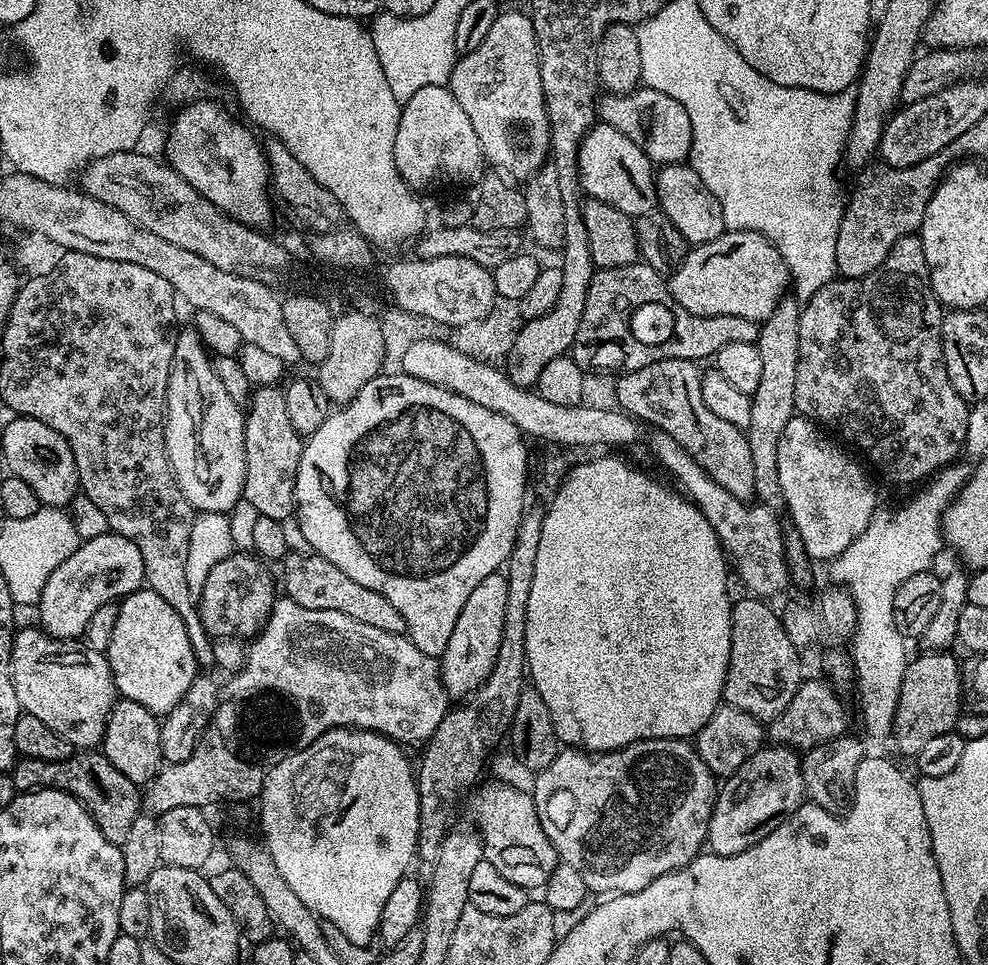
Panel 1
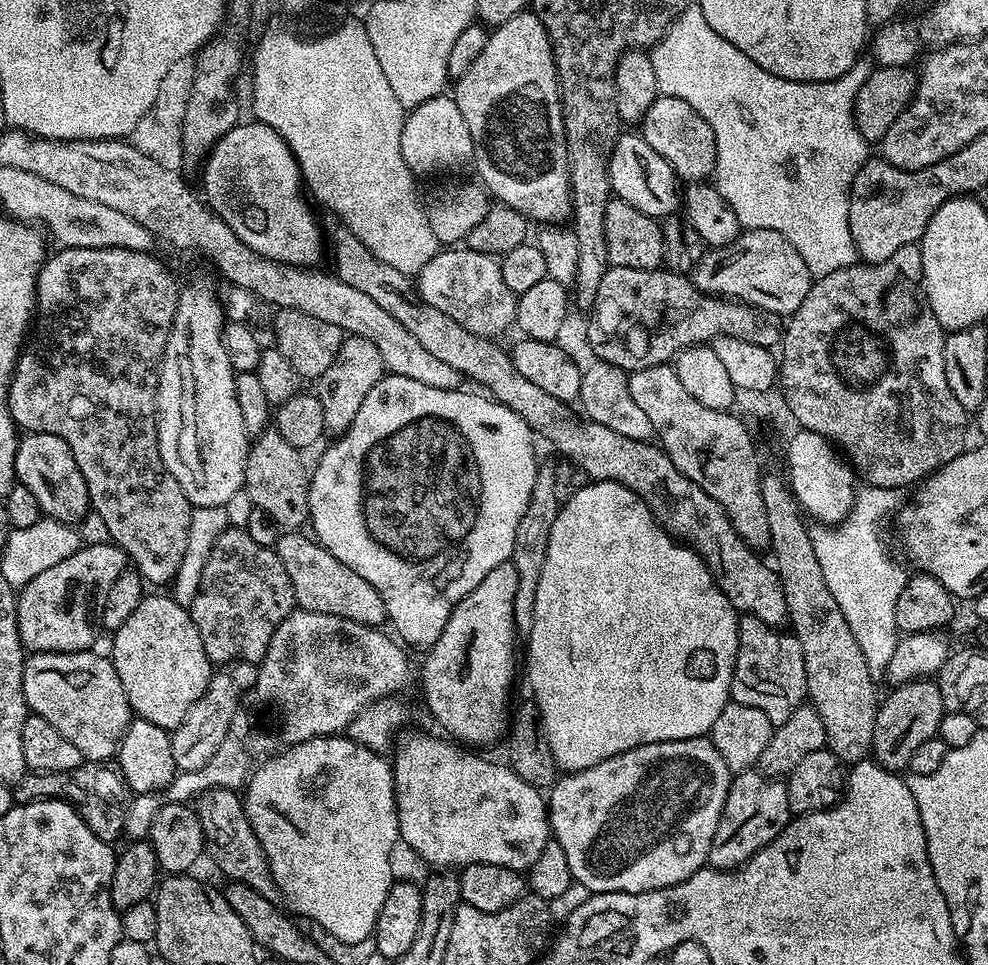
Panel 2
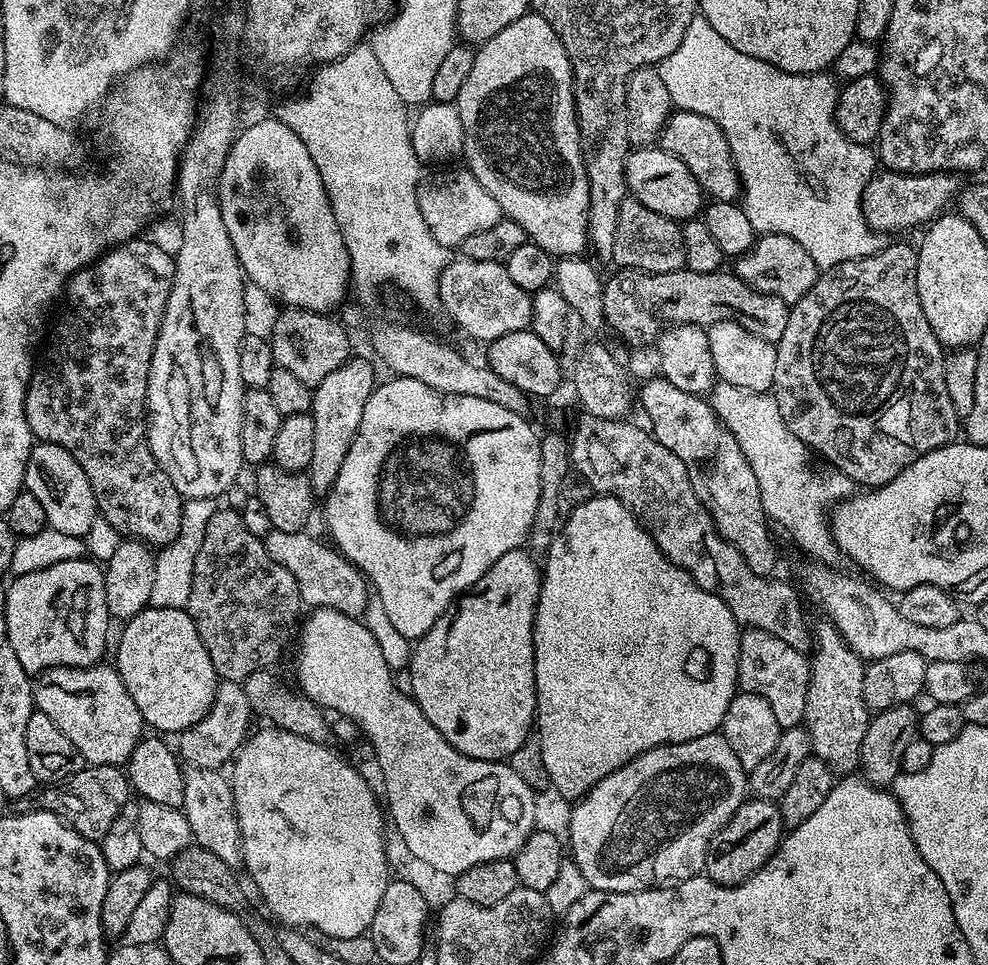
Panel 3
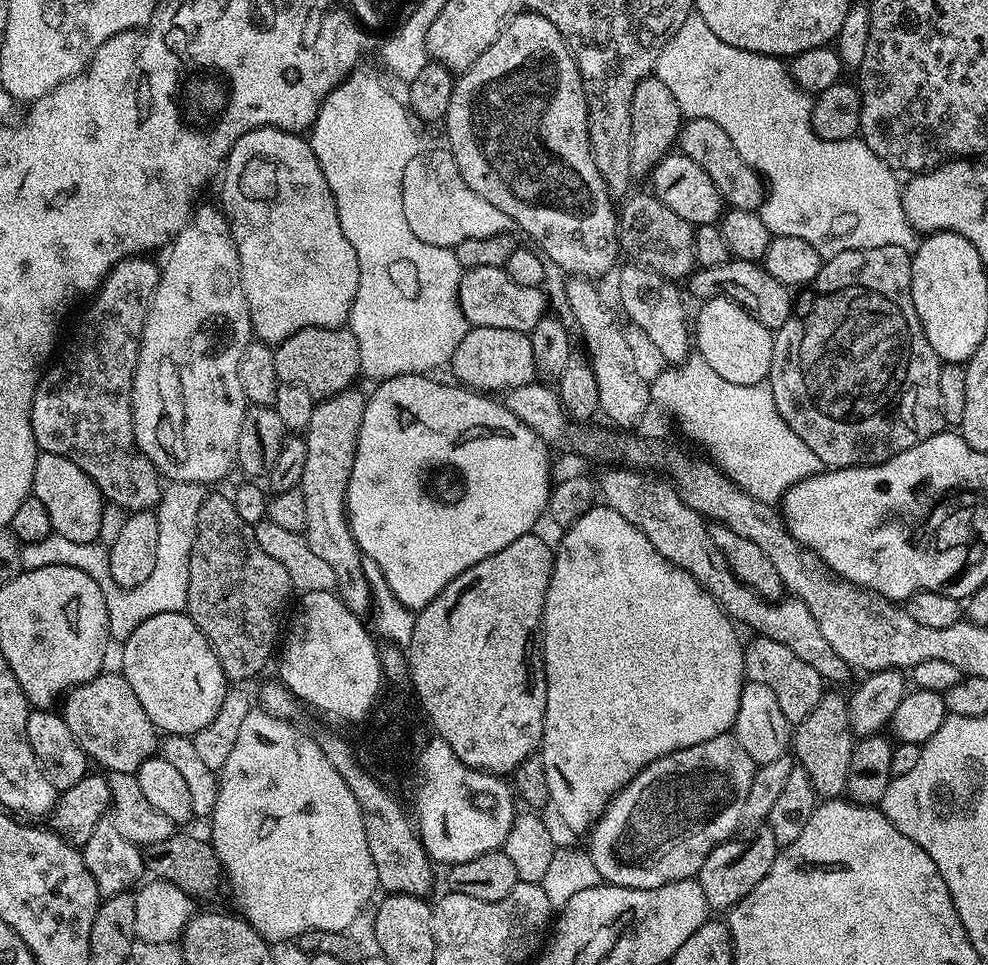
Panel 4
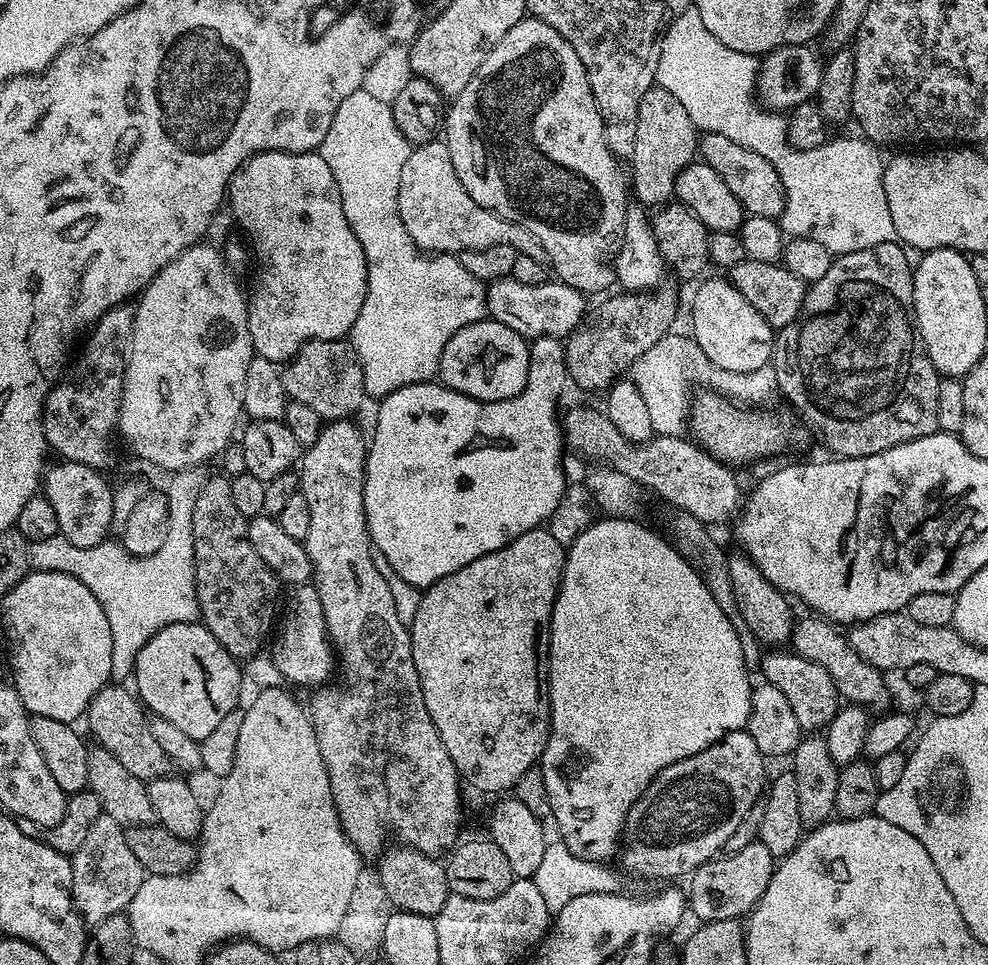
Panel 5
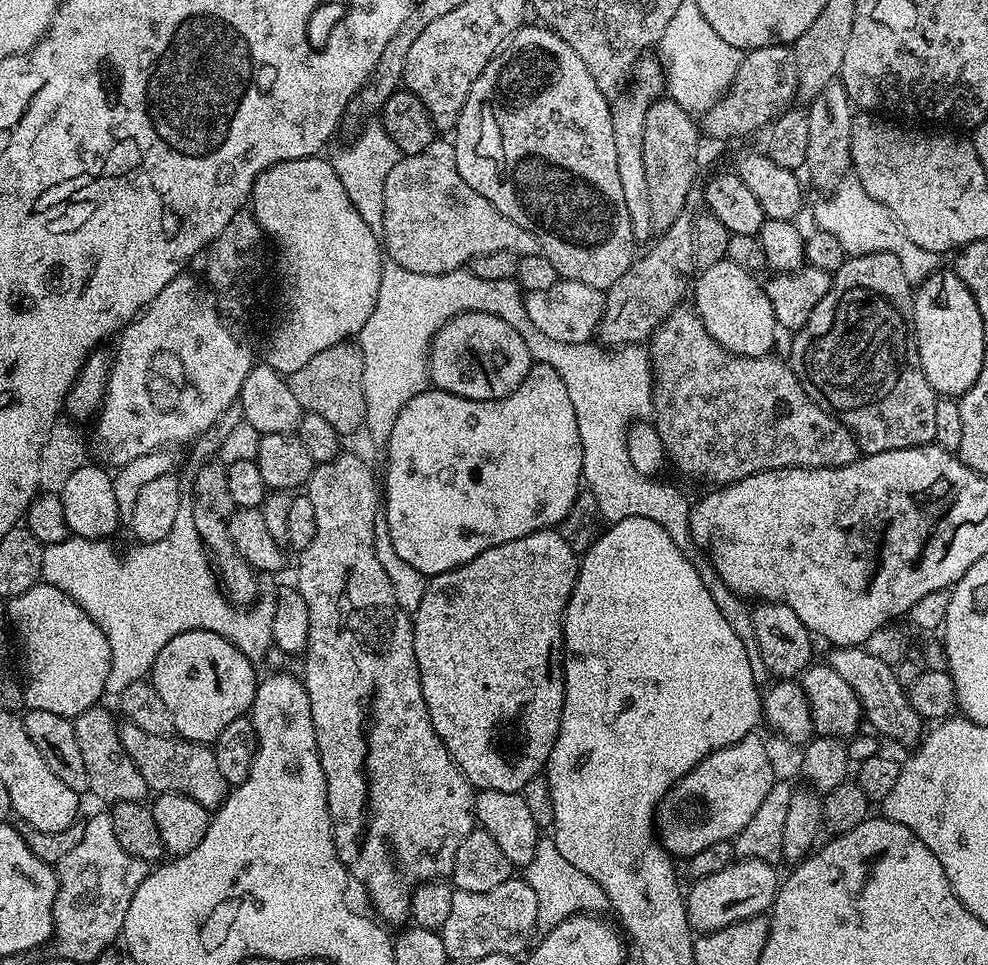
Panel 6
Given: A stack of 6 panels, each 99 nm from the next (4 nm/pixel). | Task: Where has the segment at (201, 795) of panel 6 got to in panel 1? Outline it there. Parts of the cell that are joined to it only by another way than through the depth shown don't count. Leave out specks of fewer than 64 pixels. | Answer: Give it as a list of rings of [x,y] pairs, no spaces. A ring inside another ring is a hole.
[[[39,627],[24,628],[15,633],[12,638],[12,681],[14,682],[14,694],[18,694],[18,702],[24,712],[34,714],[34,718],[39,718],[41,722],[46,722],[46,726],[50,726],[50,730],[54,730],[58,734],[62,734],[62,738],[66,738],[66,742],[72,744],[73,749],[76,750],[92,750],[104,743],[104,731],[106,730],[106,722],[108,716],[112,712],[112,708],[117,702],[118,693],[116,690],[116,683],[112,677],[112,671],[108,665],[108,658],[105,653],[95,652],[83,642],[76,640],[55,640],[53,636],[49,636],[47,632],[41,630]]]

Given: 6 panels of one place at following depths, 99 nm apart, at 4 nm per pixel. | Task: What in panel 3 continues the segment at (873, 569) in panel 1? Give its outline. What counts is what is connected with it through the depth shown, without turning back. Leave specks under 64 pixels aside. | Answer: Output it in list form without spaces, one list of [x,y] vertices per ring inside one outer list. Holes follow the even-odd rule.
[[[717,382],[712,386],[710,403],[726,430],[734,434],[738,446],[742,448],[742,454],[746,454],[750,470],[759,475],[764,505],[776,504],[777,518],[784,520],[785,530],[812,555],[809,557],[813,561],[835,565],[835,560],[841,559],[842,553],[836,545],[836,539],[832,537],[830,520],[826,513],[830,508],[828,499],[836,492],[837,477],[812,476],[812,468],[808,465],[810,450],[793,434],[790,426],[782,422],[775,396]]]

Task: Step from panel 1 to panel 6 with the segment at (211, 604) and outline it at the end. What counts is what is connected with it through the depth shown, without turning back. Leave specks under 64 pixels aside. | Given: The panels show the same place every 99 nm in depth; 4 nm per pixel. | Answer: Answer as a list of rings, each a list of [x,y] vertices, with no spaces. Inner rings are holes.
[[[218,457],[203,463],[193,473],[192,489],[192,513],[194,514],[194,526],[198,530],[200,540],[209,552],[223,591],[228,598],[238,606],[251,605],[259,595],[257,573],[252,565],[241,558],[237,548],[230,538],[228,520],[235,511],[235,504],[230,498],[230,490],[227,487],[227,465]]]

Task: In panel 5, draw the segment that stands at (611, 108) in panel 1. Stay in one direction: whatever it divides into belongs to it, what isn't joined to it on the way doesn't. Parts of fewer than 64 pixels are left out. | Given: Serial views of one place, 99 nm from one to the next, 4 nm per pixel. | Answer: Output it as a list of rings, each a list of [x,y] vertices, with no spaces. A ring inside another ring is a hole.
[[[703,133],[698,140],[698,152],[703,163],[710,165],[718,174],[722,174],[722,182],[730,186],[734,196],[749,216],[776,220],[784,213],[786,194],[782,186],[782,178],[778,178],[778,170],[762,154],[754,154],[746,146],[738,146],[726,138],[726,134]]]

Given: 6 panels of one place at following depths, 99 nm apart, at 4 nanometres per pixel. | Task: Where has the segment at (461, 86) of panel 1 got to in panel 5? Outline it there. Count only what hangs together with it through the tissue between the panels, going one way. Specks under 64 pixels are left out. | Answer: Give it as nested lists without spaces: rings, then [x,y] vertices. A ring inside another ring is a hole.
[[[535,18],[518,21],[508,31],[506,38],[502,38],[502,42],[498,42],[498,46],[494,46],[494,50],[486,54],[486,62],[478,66],[478,74],[470,78],[466,90],[462,90],[462,94],[458,94],[451,101],[442,125],[442,139],[450,150],[450,162],[454,162],[458,182],[466,186],[466,194],[470,194],[470,198],[474,198],[478,206],[496,212],[510,222],[526,226],[526,230],[530,230],[530,234],[534,234],[534,238],[542,242],[542,247],[548,255],[548,264],[559,283],[585,294],[604,291],[607,293],[609,291],[607,288],[616,284],[616,256],[620,252],[620,243],[624,237],[624,223],[626,222],[626,210],[630,203],[630,192],[626,187],[625,173],[624,176],[620,173],[621,161],[612,153],[606,142],[602,114],[598,110],[598,102],[594,102],[594,94],[590,90],[586,70],[578,54],[574,54],[574,46],[570,46],[570,42],[566,42],[566,38],[558,34],[558,30],[554,30],[546,22]]]

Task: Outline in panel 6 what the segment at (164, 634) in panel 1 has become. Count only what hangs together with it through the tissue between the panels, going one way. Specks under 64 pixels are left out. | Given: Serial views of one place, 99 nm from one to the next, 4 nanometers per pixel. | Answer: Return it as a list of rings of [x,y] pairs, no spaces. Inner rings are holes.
[[[187,632],[170,638],[170,642],[162,646],[158,658],[152,663],[150,683],[154,690],[158,690],[158,698],[162,698],[166,710],[170,710],[173,729],[185,740],[211,745],[230,722],[251,709],[258,683],[258,675],[252,668],[255,668],[253,661],[244,657],[226,638],[213,632]]]

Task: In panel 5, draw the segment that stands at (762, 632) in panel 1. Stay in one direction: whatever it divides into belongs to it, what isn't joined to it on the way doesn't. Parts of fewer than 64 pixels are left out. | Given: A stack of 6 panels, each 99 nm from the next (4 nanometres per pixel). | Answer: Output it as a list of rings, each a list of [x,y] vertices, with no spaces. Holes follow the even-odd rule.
[[[769,651],[761,659],[759,675],[767,683],[778,686],[782,694],[786,694],[786,702],[790,702],[790,710],[794,710],[794,718],[798,718],[801,733],[816,734],[827,729],[836,709],[841,707],[841,694],[834,686],[834,678],[830,678],[830,674],[822,670],[822,666],[796,655],[795,651]]]

